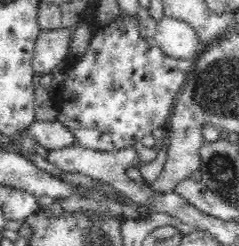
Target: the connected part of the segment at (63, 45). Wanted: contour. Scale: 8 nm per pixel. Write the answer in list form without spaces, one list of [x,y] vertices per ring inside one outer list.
[[[75,28],[71,30],[41,30],[32,60],[33,73],[41,77],[52,73],[52,70],[70,54],[69,40]]]

